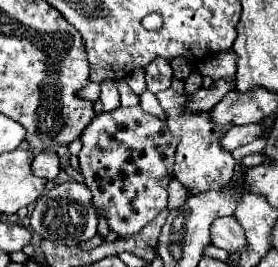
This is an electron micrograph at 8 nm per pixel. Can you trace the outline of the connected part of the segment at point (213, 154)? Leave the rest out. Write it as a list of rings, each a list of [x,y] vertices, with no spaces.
[[[172,88],[158,92],[156,98],[158,98],[160,106],[164,108],[164,112],[168,114],[166,124],[170,128],[170,134],[180,140],[178,150],[176,150],[174,176],[192,194],[206,192],[206,190],[218,190],[224,184],[228,184],[234,174],[236,160],[232,158],[232,154],[228,150],[222,150],[220,140],[232,124],[226,124],[226,128],[218,128],[218,124],[214,124],[210,120],[210,112],[182,112],[182,104],[186,104],[186,94],[178,94]]]

